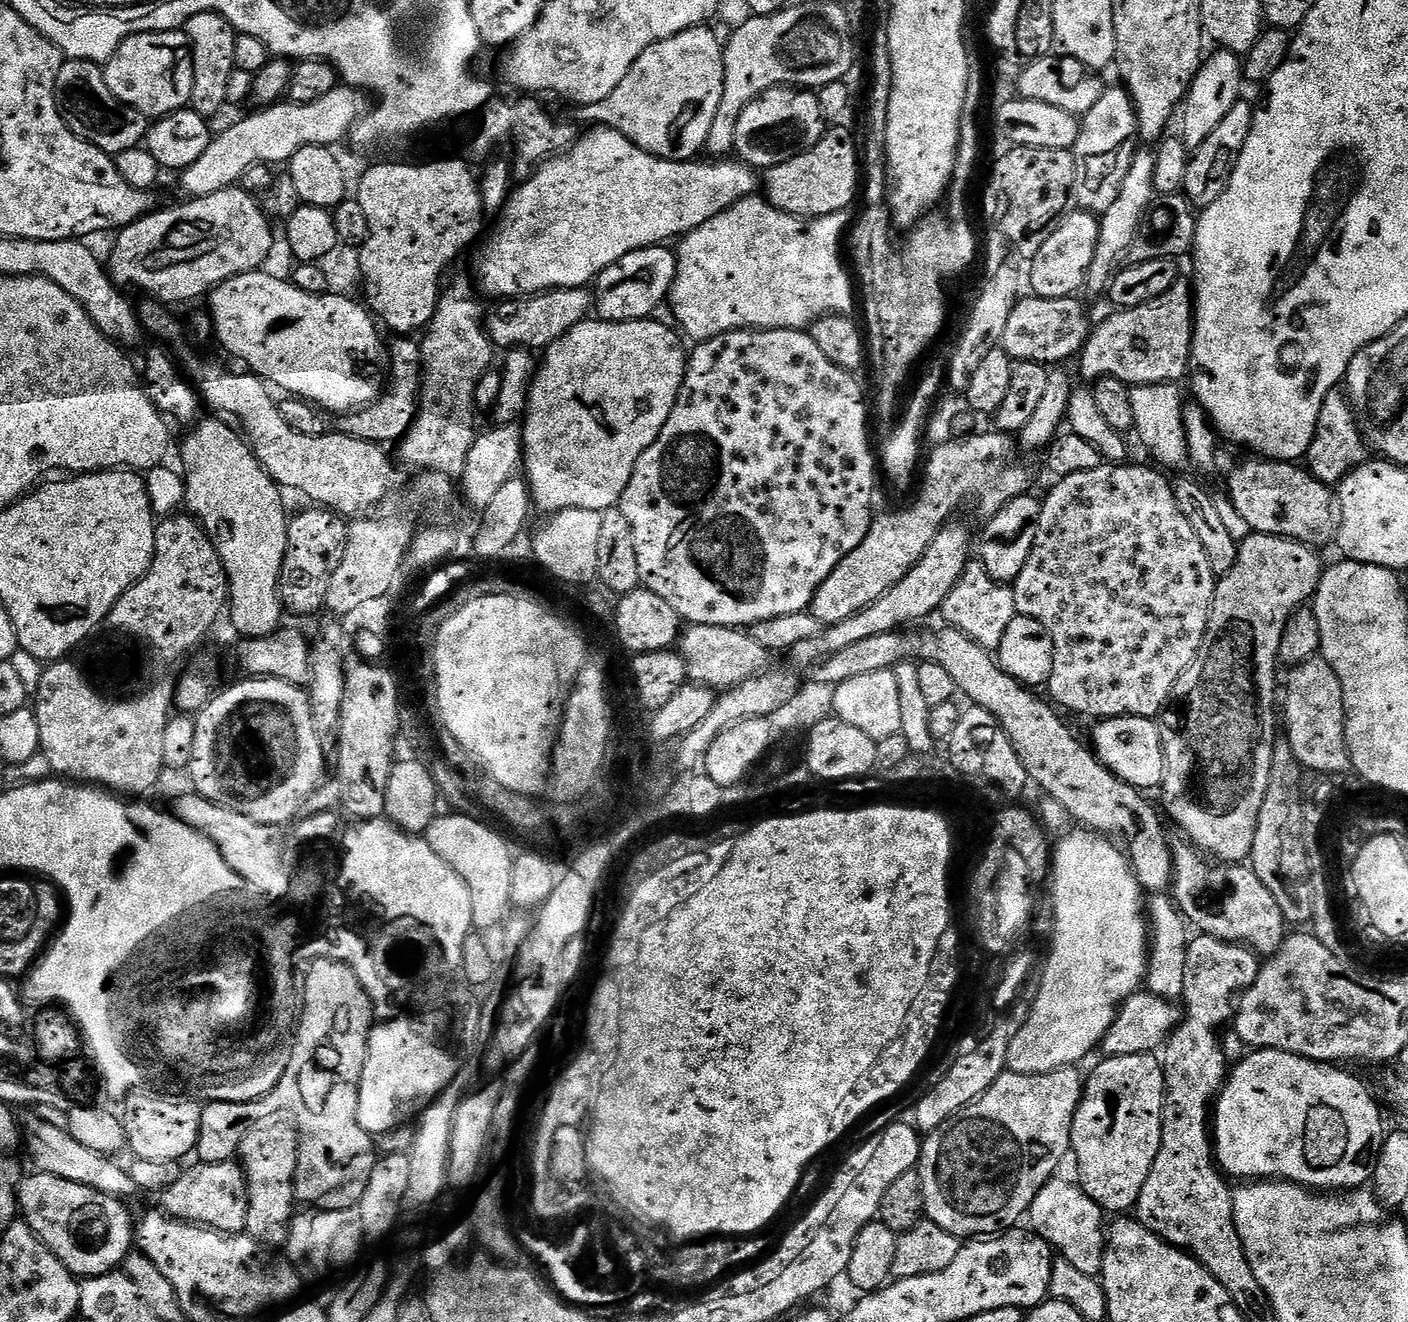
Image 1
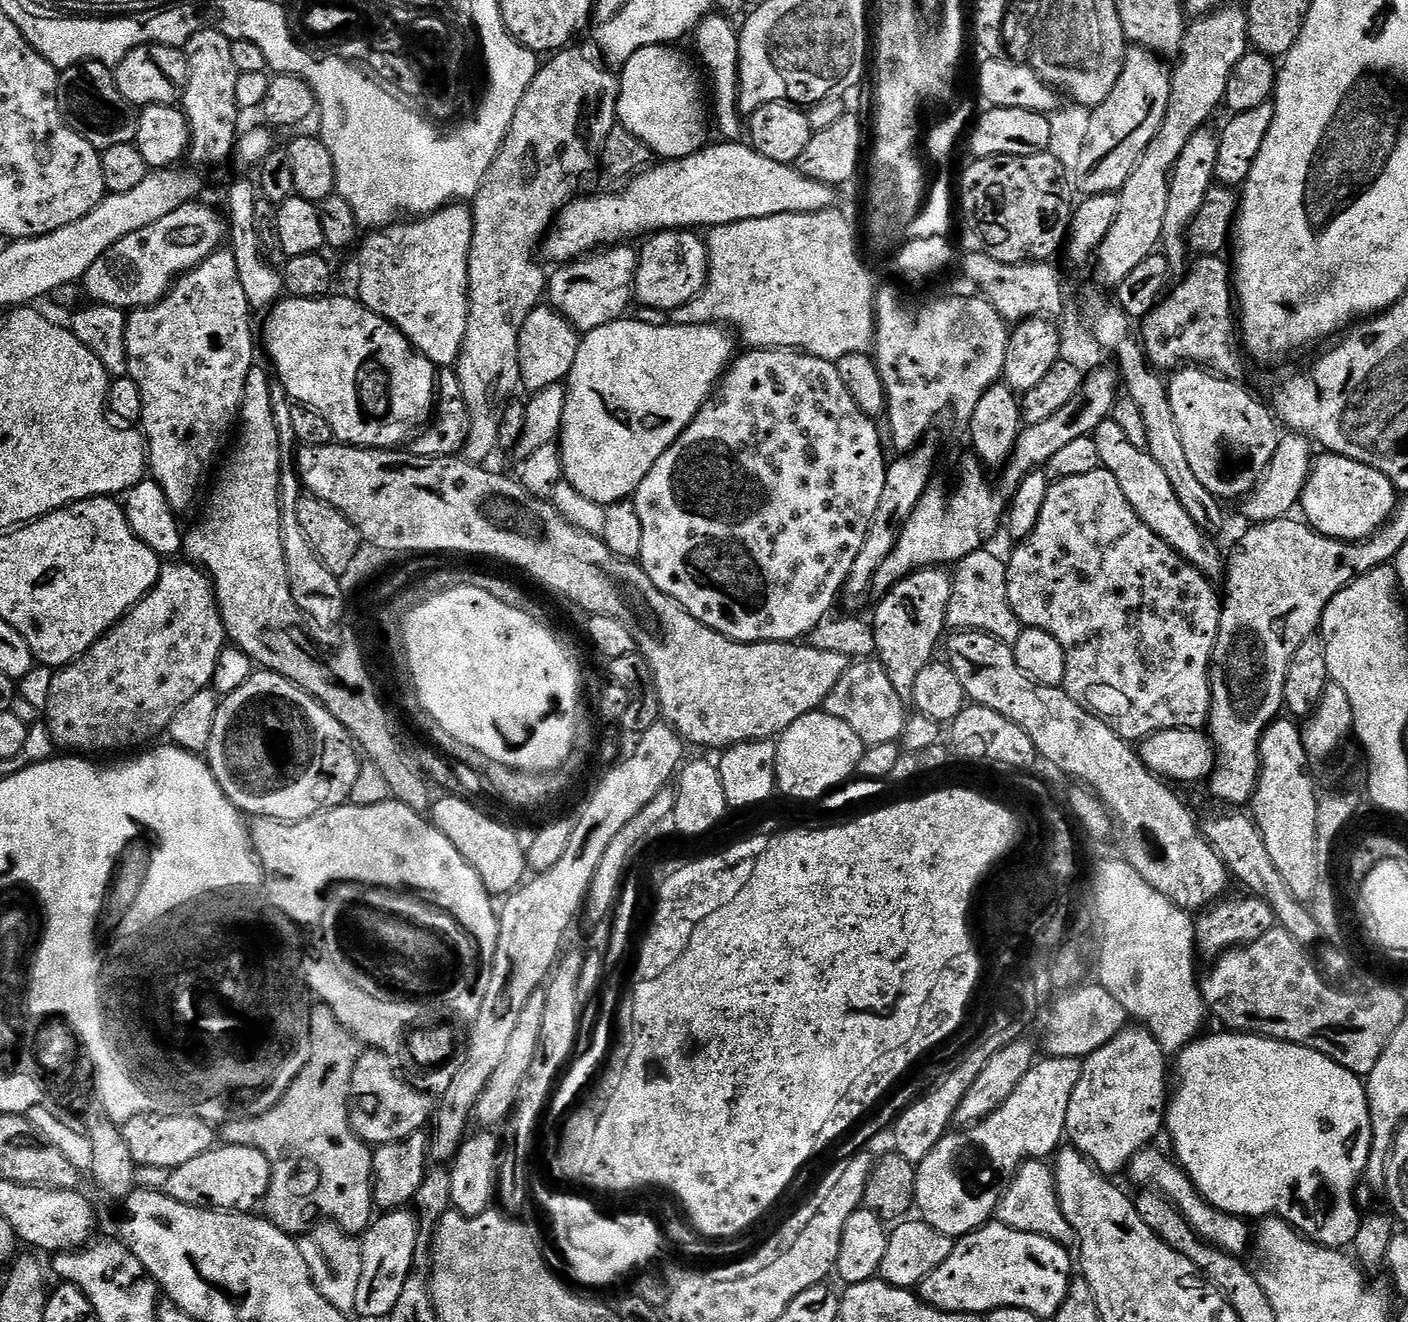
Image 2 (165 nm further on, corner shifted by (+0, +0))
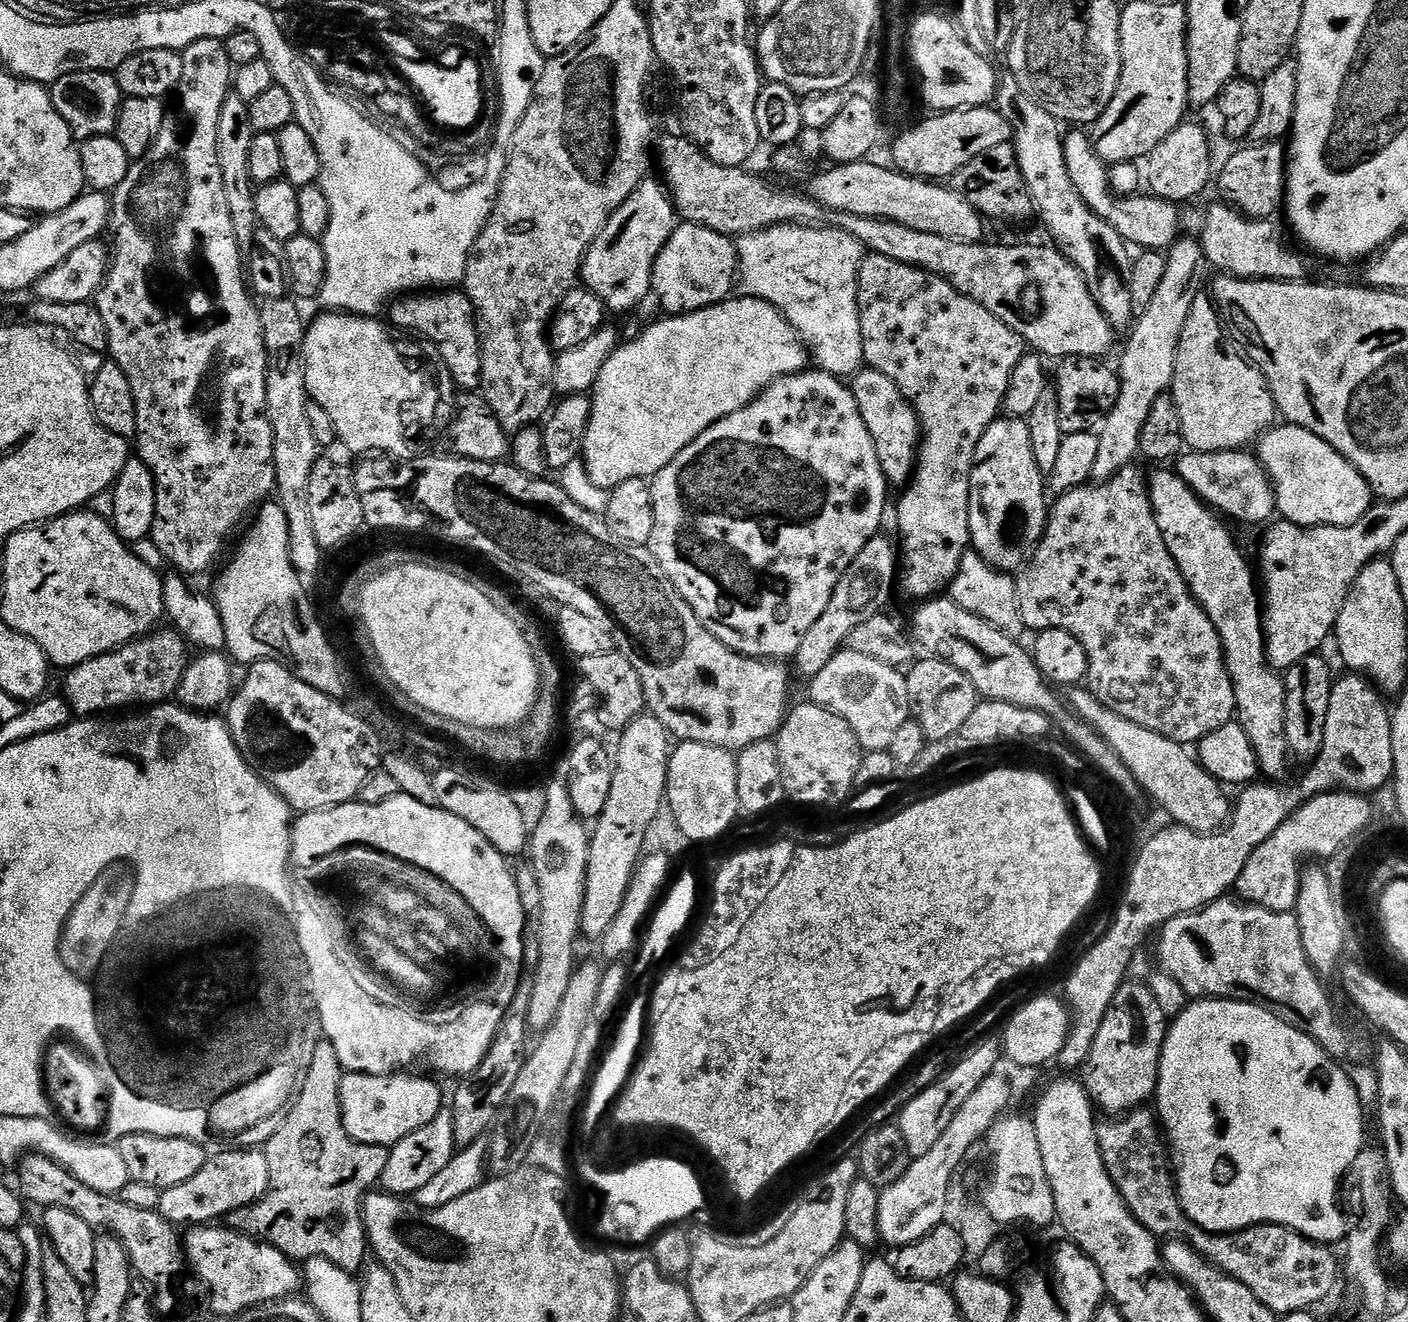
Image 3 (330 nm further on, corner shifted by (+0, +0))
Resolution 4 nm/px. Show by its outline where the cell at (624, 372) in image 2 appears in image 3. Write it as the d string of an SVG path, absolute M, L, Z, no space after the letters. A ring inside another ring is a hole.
M729 298L722 304L715 304L712 308L703 308L700 312L689 312L687 316L663 318L664 320L658 321L657 324L650 325L637 340L632 340L629 344L621 343L612 351L610 358L606 358L590 393L592 413L588 428L584 432L582 453L582 461L588 480L597 490L604 490L604 488L611 490L622 484L628 484L632 480L643 480L658 475L679 452L686 450L686 446L693 444L711 424L717 424L722 418L745 408L751 400L755 400L775 380L780 380L783 376L795 376L797 372L805 371L810 357L804 345L797 339L796 332L780 317L780 311L772 304L766 304L761 300L736 299Z

